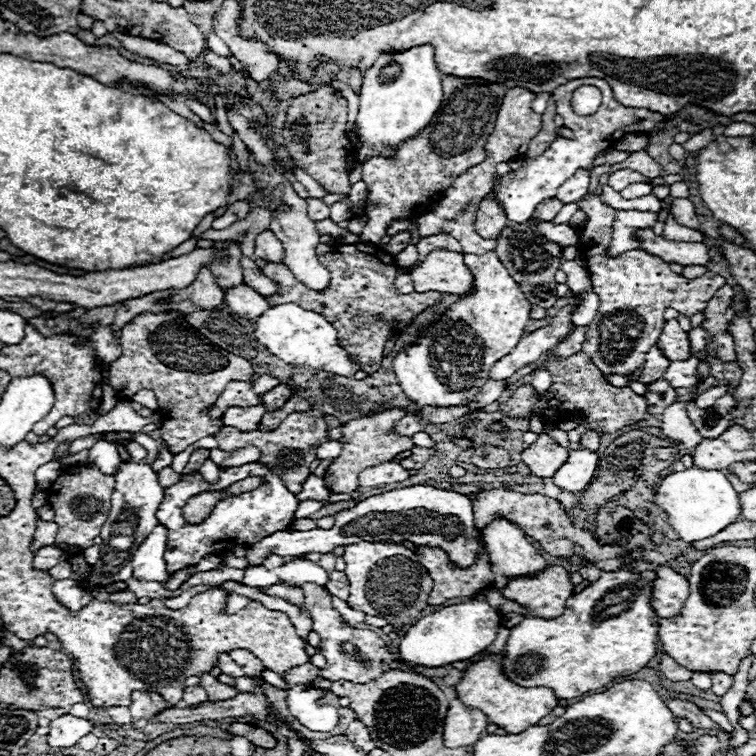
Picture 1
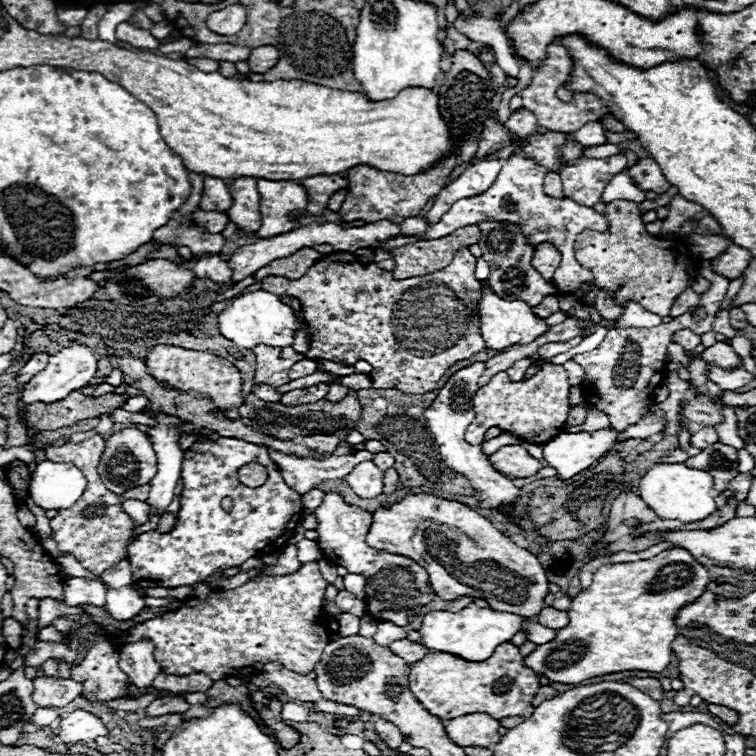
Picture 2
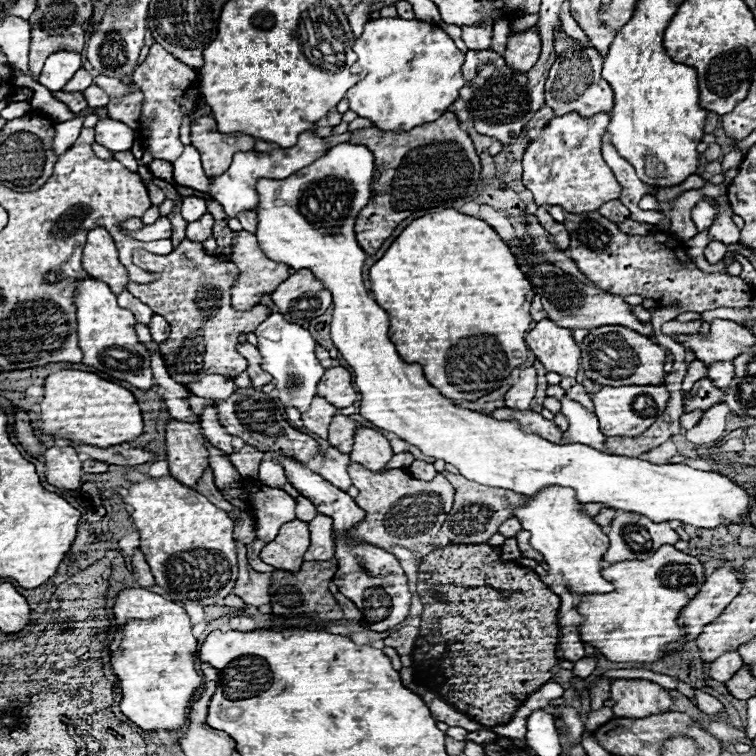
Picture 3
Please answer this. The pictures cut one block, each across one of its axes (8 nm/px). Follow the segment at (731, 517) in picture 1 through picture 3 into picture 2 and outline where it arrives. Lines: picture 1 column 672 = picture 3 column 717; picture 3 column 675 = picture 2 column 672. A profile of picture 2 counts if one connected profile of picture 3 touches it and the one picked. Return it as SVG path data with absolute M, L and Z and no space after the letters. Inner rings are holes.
M656 464L646 476L640 480L640 496L642 500L656 512L662 520L680 520L684 524L704 520L716 510L716 498L712 476L704 470L688 468L686 464Z

